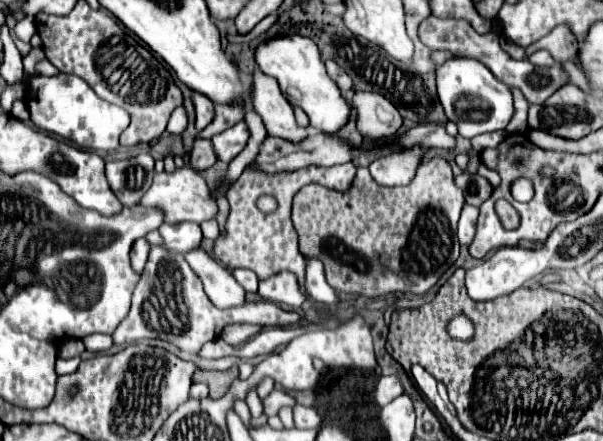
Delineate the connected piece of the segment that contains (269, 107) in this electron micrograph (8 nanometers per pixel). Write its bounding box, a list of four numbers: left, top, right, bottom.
[251,70,307,142]

